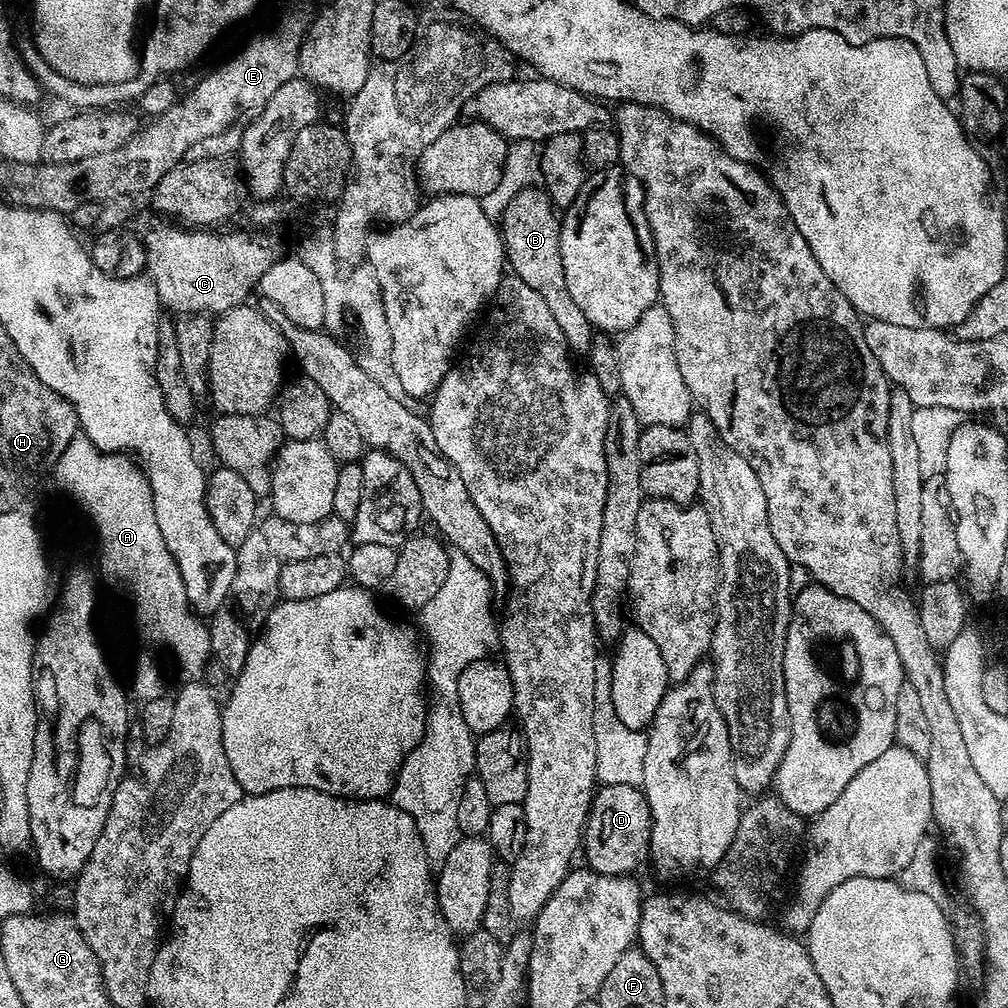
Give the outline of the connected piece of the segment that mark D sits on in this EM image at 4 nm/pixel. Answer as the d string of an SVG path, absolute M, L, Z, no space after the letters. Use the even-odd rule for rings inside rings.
M603 785L595 789L582 833L582 856L589 869L601 876L622 876L649 859L652 815L648 799L637 785Z

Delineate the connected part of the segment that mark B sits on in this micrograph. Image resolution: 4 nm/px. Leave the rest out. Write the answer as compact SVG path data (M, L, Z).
M543 187L524 188L513 198L502 213L502 235L504 238L504 254L511 271L542 294L546 306L550 306L550 314L554 322L562 330L569 349L573 353L587 353L594 339L592 323L578 310L574 298L570 298L570 290L566 290L566 274L562 271L562 250L560 249L560 221L557 209Z

